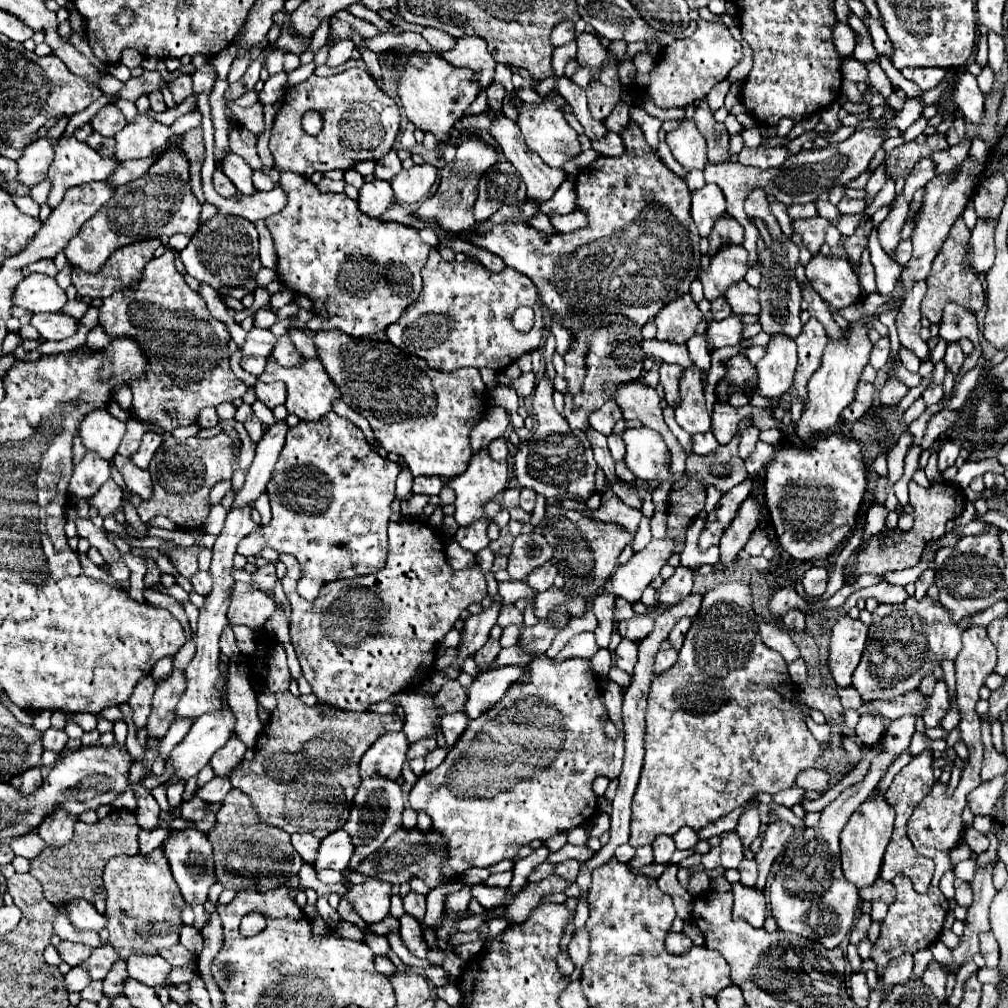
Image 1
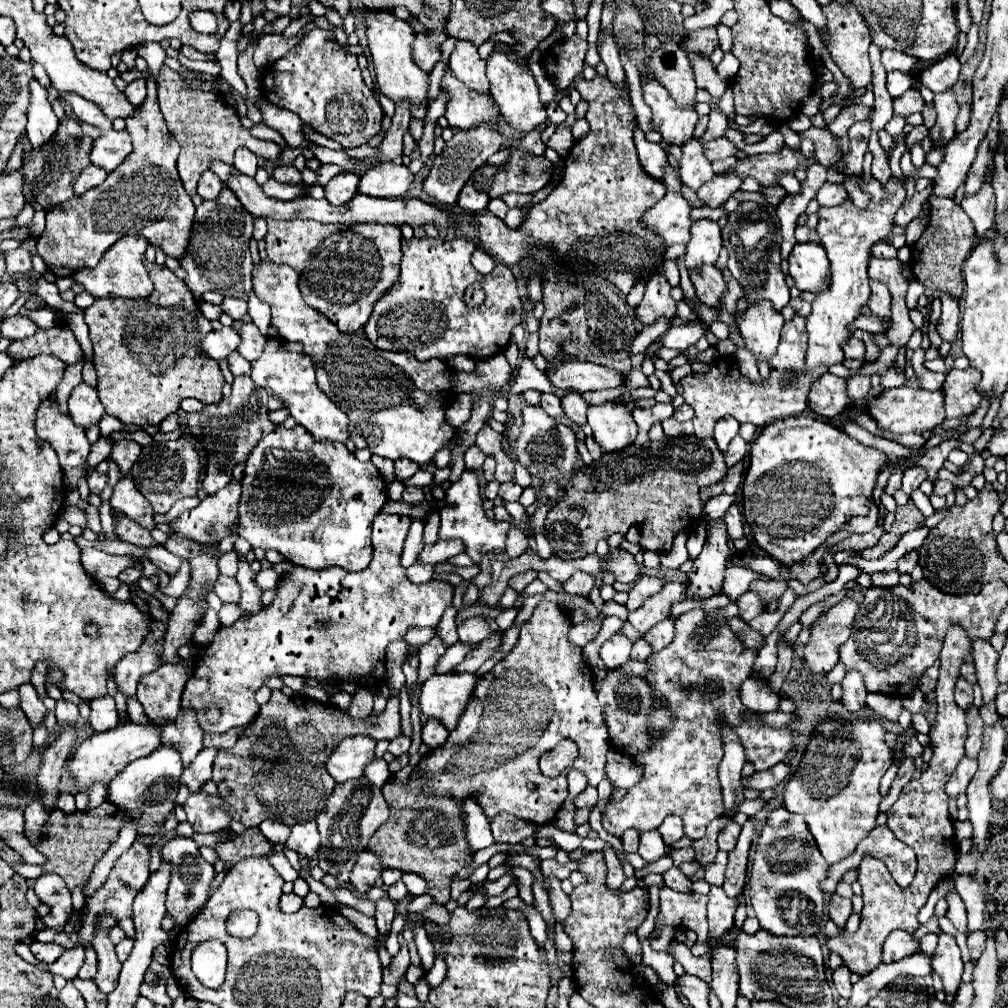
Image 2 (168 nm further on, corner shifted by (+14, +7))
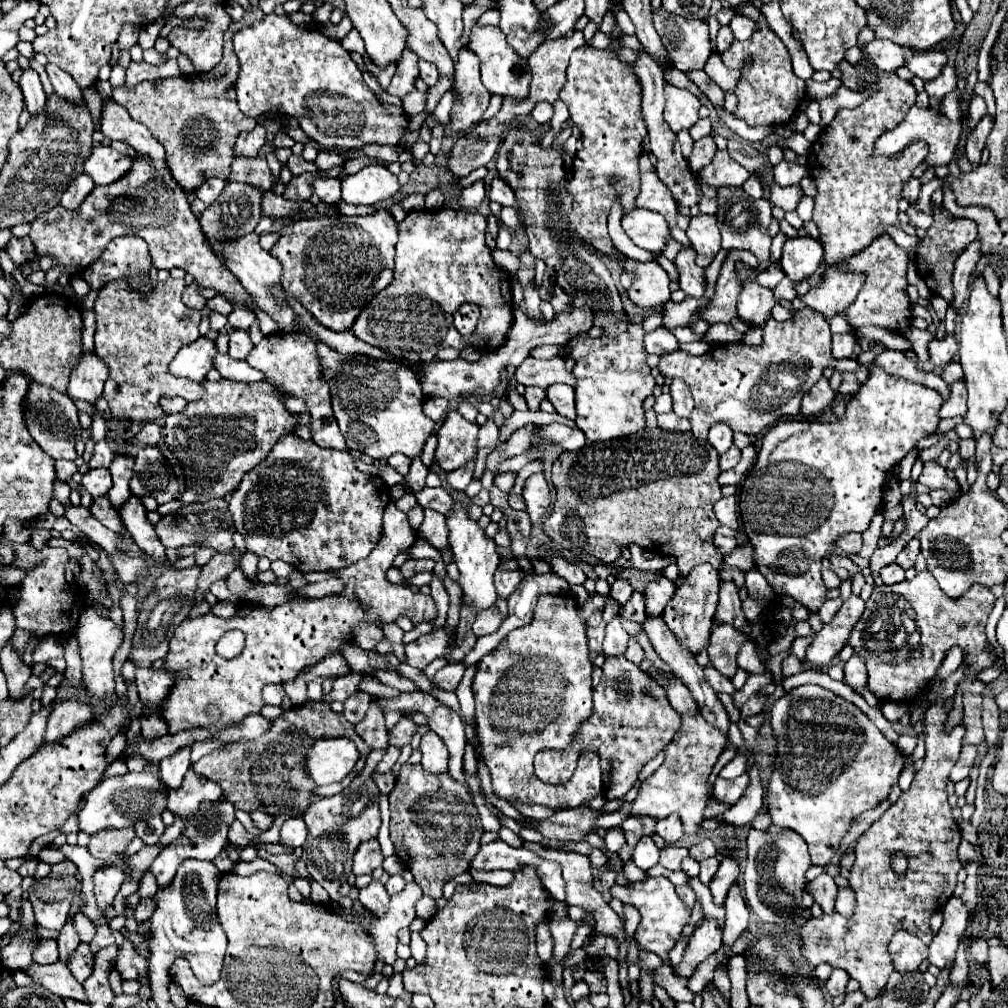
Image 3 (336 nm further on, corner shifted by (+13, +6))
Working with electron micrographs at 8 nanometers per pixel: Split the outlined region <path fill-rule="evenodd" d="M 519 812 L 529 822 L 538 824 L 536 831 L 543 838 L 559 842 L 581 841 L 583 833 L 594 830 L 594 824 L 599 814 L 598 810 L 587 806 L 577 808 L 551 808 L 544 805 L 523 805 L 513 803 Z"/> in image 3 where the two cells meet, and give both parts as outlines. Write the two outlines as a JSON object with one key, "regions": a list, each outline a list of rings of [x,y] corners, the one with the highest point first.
{"regions":[[[[513,803],[512,805],[519,810],[523,817],[526,817],[527,819],[533,818],[534,820],[539,821],[554,815],[560,810],[559,808],[548,808],[544,805],[523,805],[522,803]]],[[[579,806],[572,809],[562,808],[540,821],[533,818],[527,820],[538,824],[536,831],[541,833],[543,838],[559,842],[578,842],[581,841],[583,833],[594,830],[598,814],[598,810]]]]}

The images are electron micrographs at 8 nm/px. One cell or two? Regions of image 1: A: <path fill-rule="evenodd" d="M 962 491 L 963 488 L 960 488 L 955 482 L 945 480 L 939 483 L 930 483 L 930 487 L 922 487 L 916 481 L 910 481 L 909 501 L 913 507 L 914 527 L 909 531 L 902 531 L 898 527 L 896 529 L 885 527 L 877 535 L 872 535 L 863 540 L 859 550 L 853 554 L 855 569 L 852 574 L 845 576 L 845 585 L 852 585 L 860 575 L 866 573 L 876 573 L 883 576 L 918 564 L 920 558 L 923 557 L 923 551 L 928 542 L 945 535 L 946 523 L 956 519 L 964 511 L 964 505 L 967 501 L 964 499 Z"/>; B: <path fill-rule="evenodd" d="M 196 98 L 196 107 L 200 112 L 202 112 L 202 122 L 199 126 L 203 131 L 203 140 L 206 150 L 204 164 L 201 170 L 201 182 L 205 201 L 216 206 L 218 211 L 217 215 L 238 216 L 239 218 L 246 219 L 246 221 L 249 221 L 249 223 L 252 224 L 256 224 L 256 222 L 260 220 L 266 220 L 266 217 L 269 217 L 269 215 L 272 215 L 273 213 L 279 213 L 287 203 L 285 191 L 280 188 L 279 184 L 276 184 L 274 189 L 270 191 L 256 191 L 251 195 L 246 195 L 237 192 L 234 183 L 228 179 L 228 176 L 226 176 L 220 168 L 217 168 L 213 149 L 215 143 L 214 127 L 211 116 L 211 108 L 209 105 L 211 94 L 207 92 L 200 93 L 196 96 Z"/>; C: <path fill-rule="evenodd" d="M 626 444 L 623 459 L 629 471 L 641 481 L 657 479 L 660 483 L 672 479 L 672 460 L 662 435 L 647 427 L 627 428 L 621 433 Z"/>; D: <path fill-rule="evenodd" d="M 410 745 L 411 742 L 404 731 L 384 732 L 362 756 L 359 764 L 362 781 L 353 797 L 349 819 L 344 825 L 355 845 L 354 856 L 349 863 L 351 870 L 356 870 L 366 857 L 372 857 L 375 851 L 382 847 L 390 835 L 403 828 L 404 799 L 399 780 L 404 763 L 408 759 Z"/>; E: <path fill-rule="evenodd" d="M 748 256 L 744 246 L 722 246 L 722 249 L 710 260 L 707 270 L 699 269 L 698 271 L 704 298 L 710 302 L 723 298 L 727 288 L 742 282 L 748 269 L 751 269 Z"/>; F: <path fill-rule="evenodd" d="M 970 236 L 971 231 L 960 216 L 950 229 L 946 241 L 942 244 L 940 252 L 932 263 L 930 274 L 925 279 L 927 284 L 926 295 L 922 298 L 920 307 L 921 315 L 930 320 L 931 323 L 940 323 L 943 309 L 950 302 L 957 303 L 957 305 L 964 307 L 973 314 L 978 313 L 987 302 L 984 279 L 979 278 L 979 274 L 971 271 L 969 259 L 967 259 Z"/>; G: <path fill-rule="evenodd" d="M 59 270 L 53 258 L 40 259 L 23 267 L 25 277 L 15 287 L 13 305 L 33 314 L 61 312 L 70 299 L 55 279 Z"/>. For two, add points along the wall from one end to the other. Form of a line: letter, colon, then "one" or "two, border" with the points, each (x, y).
A: one
B: two, border (216, 167), (212, 174), (213, 188), (225, 197), (232, 196), (237, 192)
C: one
D: two, border (362, 780), (375, 772), (384, 777), (398, 780)
E: one
F: one
G: two, border (25, 276), (31, 272), (40, 272), (55, 277)

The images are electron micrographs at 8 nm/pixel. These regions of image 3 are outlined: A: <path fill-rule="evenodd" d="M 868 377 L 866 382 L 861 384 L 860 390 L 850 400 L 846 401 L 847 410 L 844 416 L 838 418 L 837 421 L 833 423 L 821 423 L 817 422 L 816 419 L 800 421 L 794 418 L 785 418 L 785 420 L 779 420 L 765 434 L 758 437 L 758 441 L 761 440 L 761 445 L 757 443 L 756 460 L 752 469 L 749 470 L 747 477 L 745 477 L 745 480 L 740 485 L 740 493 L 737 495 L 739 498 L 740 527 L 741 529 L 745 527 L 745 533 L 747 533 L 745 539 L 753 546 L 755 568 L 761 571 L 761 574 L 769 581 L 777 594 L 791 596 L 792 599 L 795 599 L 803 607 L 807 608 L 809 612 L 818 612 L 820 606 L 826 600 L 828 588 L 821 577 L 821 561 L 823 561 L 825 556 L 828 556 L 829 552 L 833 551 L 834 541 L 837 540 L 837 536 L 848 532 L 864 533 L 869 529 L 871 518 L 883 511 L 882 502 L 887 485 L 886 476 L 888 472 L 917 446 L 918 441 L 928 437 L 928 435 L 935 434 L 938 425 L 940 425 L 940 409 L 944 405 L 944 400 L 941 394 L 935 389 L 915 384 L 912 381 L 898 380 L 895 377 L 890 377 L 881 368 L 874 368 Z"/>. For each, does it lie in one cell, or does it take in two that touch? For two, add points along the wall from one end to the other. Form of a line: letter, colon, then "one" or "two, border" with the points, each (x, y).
A: one

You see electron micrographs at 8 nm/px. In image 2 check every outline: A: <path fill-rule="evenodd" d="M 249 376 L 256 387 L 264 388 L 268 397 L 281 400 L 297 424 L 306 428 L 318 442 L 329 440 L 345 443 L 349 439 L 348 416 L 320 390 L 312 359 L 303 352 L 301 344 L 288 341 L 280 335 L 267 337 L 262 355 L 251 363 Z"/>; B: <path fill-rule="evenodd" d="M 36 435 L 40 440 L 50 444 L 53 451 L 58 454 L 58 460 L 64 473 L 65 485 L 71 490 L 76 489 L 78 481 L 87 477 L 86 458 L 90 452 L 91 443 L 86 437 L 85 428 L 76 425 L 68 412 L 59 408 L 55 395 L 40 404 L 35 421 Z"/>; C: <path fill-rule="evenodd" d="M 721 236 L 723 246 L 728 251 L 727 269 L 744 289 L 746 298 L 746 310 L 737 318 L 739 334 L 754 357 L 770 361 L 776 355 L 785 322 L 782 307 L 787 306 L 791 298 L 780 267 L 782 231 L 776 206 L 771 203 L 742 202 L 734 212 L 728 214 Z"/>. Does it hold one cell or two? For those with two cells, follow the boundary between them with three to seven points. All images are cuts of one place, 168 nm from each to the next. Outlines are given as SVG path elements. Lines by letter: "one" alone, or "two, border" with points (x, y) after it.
A: one
B: one
C: two, border (746, 299), (752, 301), (766, 299), (780, 311)

